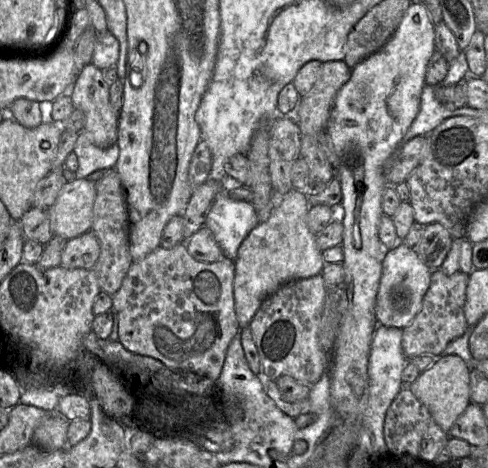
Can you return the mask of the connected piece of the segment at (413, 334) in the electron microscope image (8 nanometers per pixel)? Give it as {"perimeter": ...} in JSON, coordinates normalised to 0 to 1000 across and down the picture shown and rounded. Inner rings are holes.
{"perimeter":[[[902,575],[885,577],[881,611],[861,665],[846,686],[824,703],[824,748],[838,769],[865,756],[904,761],[920,733],[963,703],[951,671],[959,603],[961,585],[943,577],[926,588],[912,588]]]}

